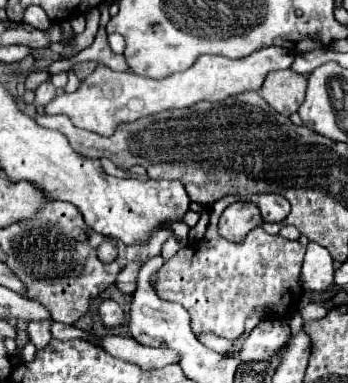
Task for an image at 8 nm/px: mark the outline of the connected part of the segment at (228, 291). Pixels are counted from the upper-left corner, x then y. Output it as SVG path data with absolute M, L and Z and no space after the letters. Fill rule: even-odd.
M280 194L262 196L224 196L210 208L210 224L202 240L182 246L156 272L154 290L160 300L182 304L192 318L192 332L216 334L220 338L236 340L246 332L246 320L254 310L262 310L266 318L290 316L302 298L300 268L306 248L300 242L282 236L270 236L260 226L248 232L244 242L236 244L218 234L218 218L228 202L252 202L260 208L262 220L281 222L290 212L290 204Z

